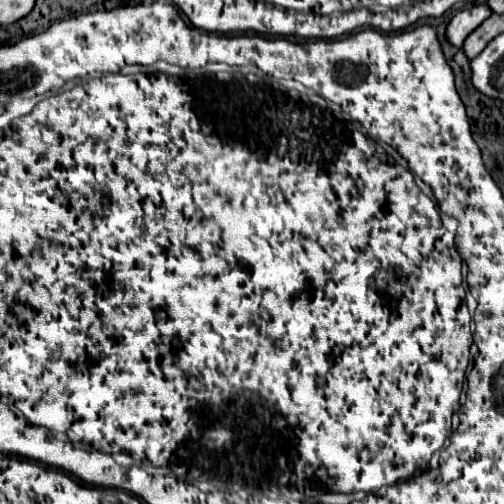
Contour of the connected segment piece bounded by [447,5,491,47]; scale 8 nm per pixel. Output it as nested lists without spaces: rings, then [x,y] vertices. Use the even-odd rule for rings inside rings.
[[[477,5],[473,9],[459,11],[447,25],[447,39],[455,47],[461,47],[463,41],[467,39],[467,35],[471,35],[489,17],[491,17],[491,7],[487,7],[487,5]]]

